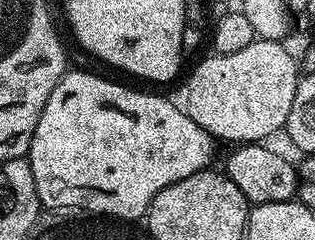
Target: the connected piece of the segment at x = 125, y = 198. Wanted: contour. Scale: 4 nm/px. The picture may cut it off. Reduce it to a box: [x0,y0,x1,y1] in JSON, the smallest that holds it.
[29,70,217,215]

